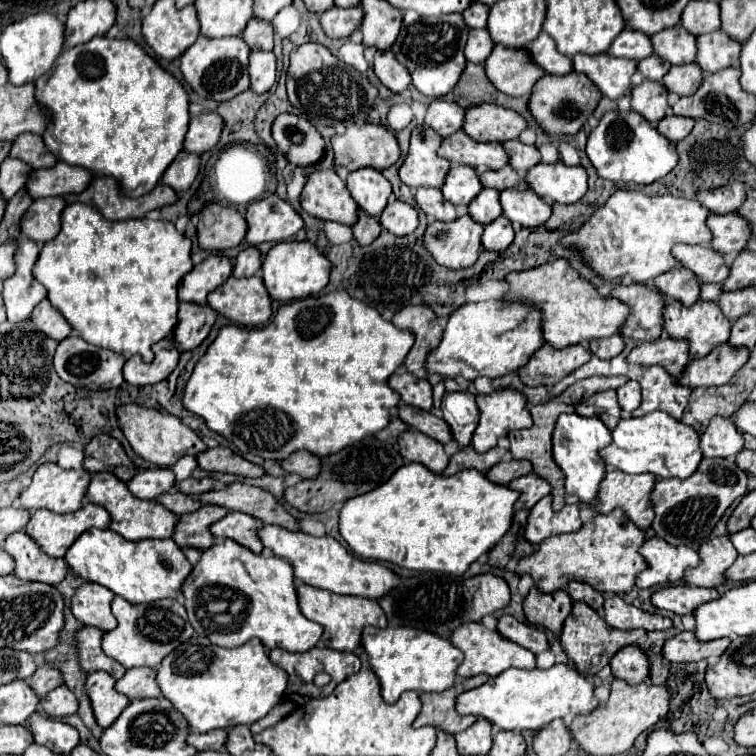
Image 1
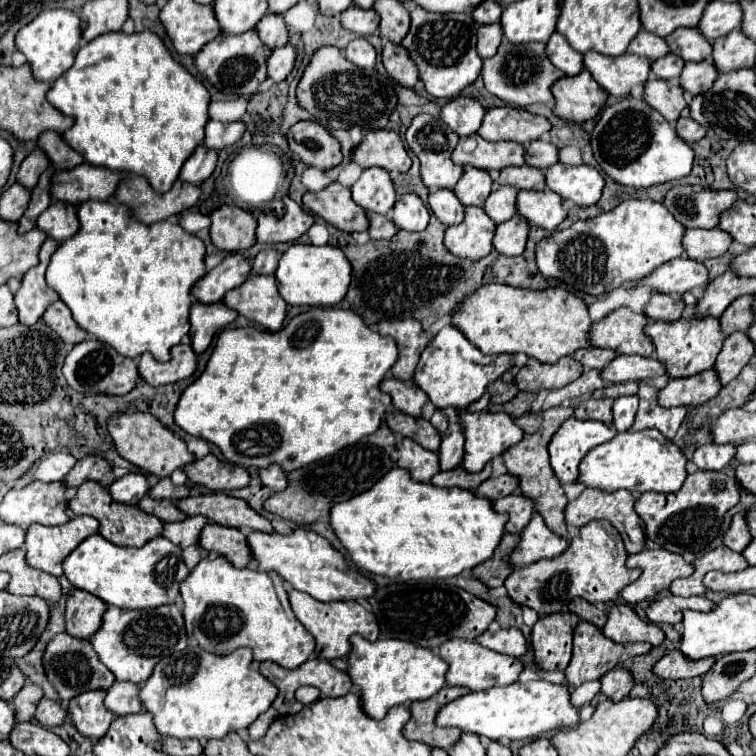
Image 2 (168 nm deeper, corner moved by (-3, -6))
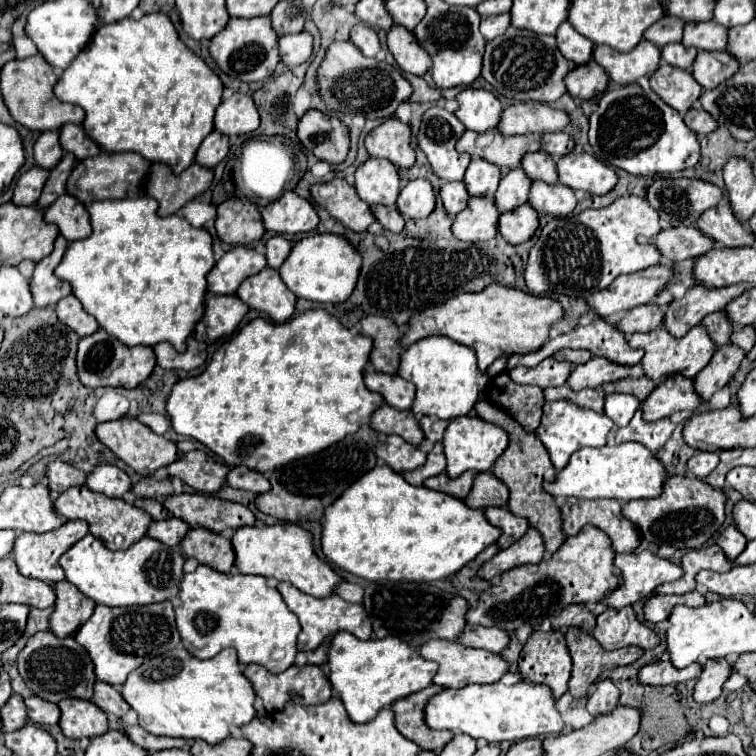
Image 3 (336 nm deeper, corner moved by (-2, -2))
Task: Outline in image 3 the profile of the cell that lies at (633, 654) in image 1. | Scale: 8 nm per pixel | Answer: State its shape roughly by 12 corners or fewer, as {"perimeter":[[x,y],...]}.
{"perimeter":[[610,680],[594,684],[586,708],[594,718],[618,706],[618,688]]}

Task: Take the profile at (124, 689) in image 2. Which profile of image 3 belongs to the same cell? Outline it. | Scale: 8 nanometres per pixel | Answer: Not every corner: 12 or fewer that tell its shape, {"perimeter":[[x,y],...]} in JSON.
{"perimeter":[[96,682],[92,702],[122,718],[130,710],[114,686]]}

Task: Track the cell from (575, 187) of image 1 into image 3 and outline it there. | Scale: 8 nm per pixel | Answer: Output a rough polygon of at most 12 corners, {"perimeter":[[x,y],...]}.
{"perimeter":[[588,152],[560,158],[562,184],[608,194],[616,172]]}

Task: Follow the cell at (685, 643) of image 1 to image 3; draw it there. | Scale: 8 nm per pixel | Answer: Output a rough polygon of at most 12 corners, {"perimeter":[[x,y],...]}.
{"perimeter":[[658,660],[638,672],[640,684],[680,684],[698,678],[700,664],[678,670]]}

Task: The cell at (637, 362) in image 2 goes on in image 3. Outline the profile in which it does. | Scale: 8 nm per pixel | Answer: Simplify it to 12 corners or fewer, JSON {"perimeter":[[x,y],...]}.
{"perimeter":[[600,356],[572,368],[572,390],[598,388],[628,376],[628,366]]}

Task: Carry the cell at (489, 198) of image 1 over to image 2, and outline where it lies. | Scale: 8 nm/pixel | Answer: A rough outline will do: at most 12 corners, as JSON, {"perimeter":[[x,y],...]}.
{"perimeter":[[499,186],[485,200],[495,224],[515,216],[513,186]]}

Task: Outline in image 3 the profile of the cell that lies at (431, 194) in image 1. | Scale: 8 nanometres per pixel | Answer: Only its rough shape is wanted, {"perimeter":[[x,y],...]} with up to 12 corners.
{"perimeter":[[442,182],[440,198],[456,216],[470,194],[462,182]]}

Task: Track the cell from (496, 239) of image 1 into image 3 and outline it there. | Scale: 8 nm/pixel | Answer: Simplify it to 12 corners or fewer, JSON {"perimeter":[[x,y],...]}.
{"perimeter":[[522,204],[500,216],[506,242],[522,244],[538,228],[538,214]]}

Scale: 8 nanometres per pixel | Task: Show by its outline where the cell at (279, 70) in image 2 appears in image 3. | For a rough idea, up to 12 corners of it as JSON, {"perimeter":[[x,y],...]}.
{"perimeter":[[312,34],[280,36],[286,68],[306,62],[312,54]]}

